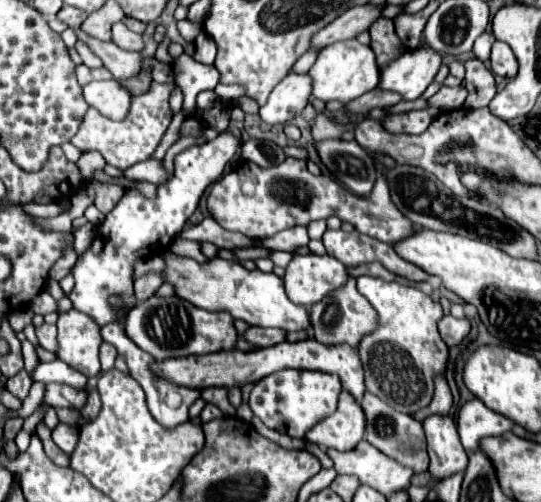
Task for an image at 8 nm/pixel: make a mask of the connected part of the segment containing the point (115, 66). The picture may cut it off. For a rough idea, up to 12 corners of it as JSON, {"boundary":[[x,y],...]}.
{"boundary":[[74,28],[114,78],[140,72],[140,54]]}

